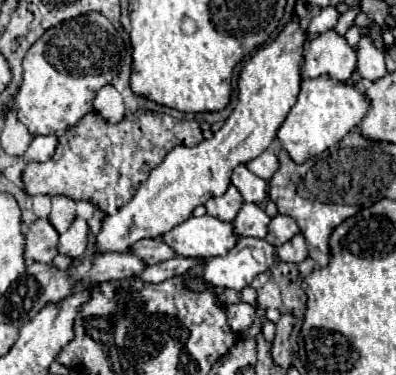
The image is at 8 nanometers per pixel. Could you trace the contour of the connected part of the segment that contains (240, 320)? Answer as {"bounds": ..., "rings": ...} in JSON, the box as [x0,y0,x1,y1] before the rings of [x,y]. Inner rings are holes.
{"bounds":[226,303,254,333],"rings":[[[236,303],[236,305],[228,305],[226,307],[226,317],[230,323],[230,329],[234,333],[240,333],[244,329],[248,329],[252,325],[254,319],[254,307],[250,307],[248,303]]]}

